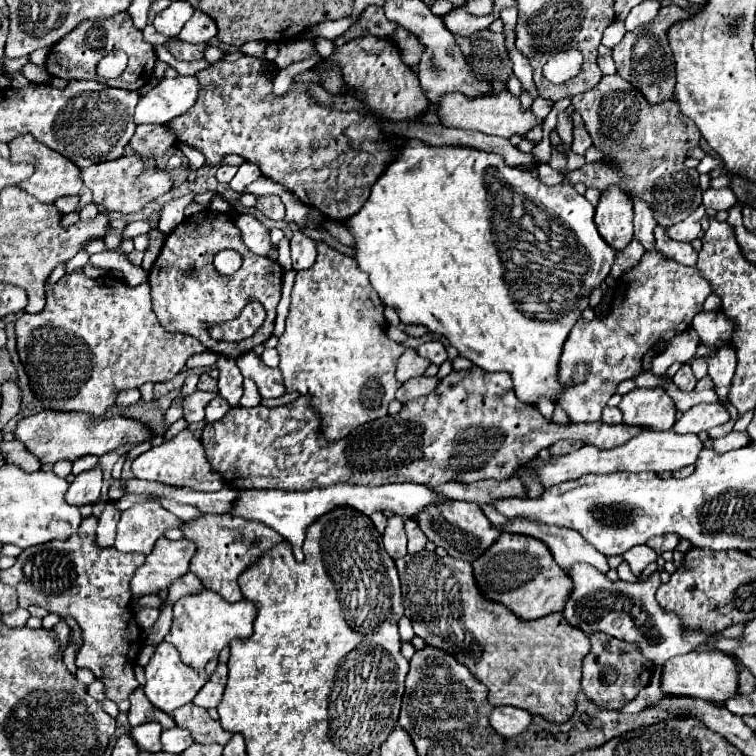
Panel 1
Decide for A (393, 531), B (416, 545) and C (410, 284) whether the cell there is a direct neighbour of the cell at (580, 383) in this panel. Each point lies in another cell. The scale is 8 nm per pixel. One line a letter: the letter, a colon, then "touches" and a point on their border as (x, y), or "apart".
A: apart
B: apart
C: touches (559, 356)

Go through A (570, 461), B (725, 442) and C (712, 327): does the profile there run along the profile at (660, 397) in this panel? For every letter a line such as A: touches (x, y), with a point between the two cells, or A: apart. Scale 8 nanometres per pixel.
A: touches (659, 430)
B: apart
C: apart

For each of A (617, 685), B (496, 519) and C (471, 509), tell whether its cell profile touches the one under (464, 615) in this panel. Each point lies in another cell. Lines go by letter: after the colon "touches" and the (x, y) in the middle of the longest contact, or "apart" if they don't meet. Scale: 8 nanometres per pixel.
A: touches (583, 658)
B: apart
C: touches (460, 558)

